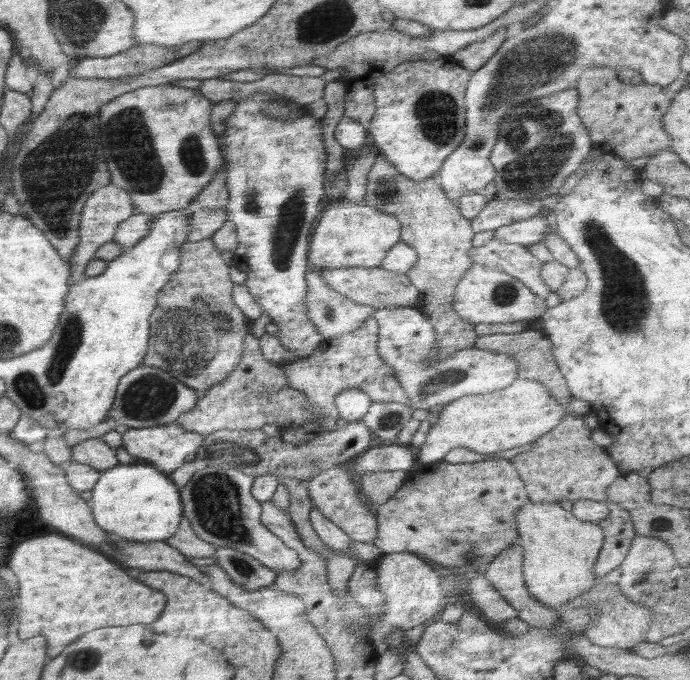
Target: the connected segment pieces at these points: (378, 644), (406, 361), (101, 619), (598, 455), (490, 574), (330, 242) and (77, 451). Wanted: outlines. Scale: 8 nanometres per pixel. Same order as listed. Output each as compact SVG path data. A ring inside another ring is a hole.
M398 552L384 554L380 559L371 561L376 574L376 588L386 596L386 609L378 623L371 627L374 648L378 654L388 651L386 636L394 630L406 630L426 622L444 610L444 590L441 586L440 571L432 568L432 563L423 560L415 553Z
M416 306L377 309L373 317L379 324L378 355L394 369L400 382L399 386L402 386L411 401L410 408L412 410L428 410L440 405L443 401L448 405L448 403L459 400L468 394L486 394L492 390L500 391L507 388L517 378L519 368L516 359L504 353L482 350L475 346L458 350L441 362L434 362L432 357L436 355L436 350L432 348L432 345L436 341L436 330L432 328L432 322Z
M44 534L14 546L5 564L14 570L20 584L16 641L38 634L48 638L48 658L58 656L64 646L78 640L78 634L120 624L150 624L166 606L166 596L150 586L132 580L106 556L76 544L62 534Z
M566 416L560 423L534 442L533 448L511 459L524 481L528 498L534 503L559 504L567 498L603 501L606 500L606 487L620 477L619 467L612 462L604 447L592 443L590 428L584 426L584 418Z
M517 542L512 543L510 547L500 552L498 557L494 557L494 560L484 569L484 576L490 584L499 592L512 608L516 609L518 618L523 620L531 627L542 627L544 629L556 629L558 625L558 619L560 619L560 611L550 610L548 606L540 604L536 598L530 596L528 588L526 588L525 580L522 574L523 565L523 548Z
M348 200L326 202L309 238L307 260L311 268L380 267L388 250L400 242L402 223L396 216L370 205Z
M102 438L76 444L70 451L73 462L90 465L100 472L110 470L119 464L116 449L110 447Z

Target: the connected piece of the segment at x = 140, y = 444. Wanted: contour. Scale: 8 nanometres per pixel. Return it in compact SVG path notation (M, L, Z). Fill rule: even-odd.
M164 424L150 428L127 428L122 431L123 444L125 452L135 456L140 462L156 464L163 473L170 472L180 468L184 463L194 461L199 457L199 449L202 447L204 437L196 432L189 432L178 424Z

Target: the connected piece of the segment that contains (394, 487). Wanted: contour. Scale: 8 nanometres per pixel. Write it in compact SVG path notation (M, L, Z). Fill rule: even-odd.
M370 471L362 477L359 492L366 498L366 503L371 506L371 509L377 510L401 488L408 472L410 471Z

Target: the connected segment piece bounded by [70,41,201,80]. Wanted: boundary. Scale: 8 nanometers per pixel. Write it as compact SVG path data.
M192 41L180 46L164 46L156 44L136 45L124 52L118 52L114 56L105 57L81 57L76 65L70 69L70 77L76 78L125 78L126 76L138 76L148 70L160 68L165 64L178 60L180 57L188 56L200 47L200 41Z

